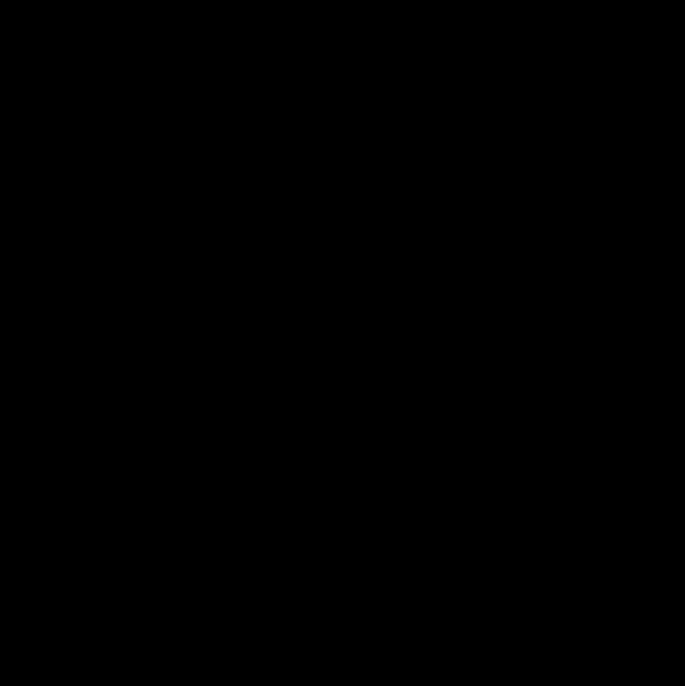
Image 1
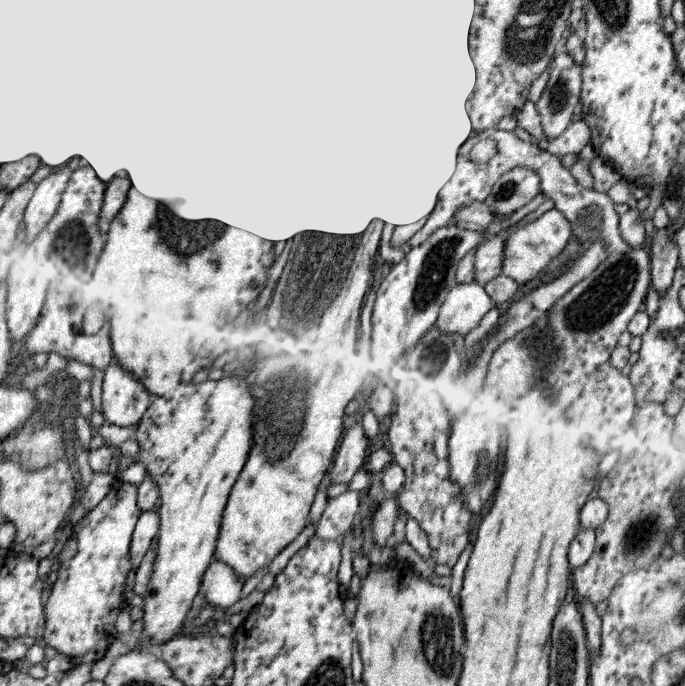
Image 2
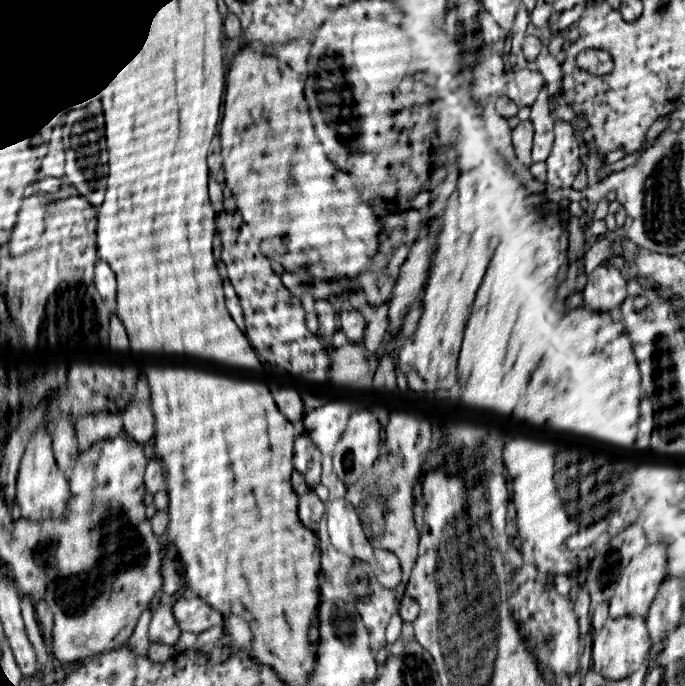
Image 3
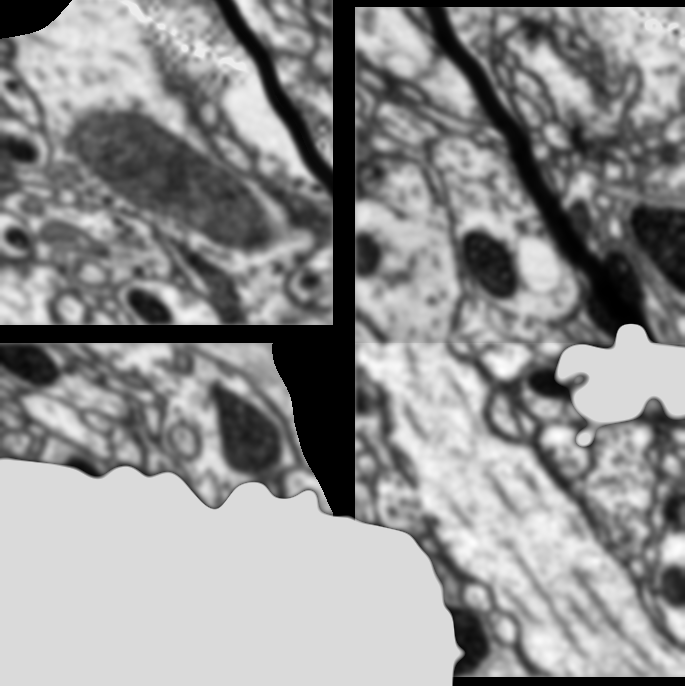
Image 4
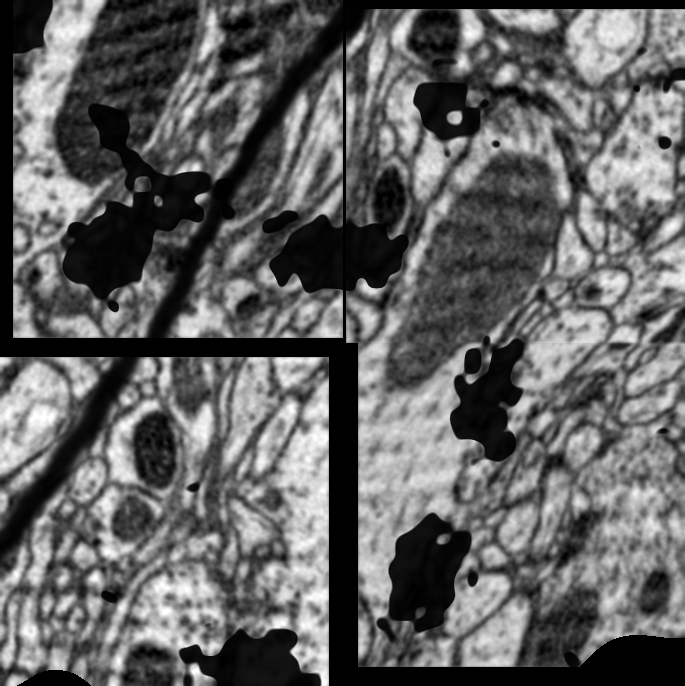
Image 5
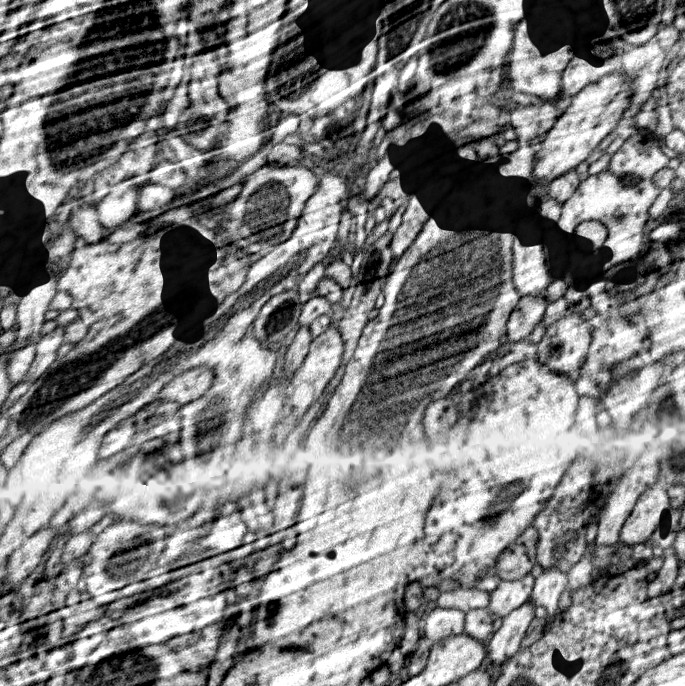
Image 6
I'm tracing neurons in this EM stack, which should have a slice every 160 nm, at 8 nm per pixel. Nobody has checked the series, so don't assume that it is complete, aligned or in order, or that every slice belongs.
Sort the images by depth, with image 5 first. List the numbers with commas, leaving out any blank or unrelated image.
5, 6, 2, 4, 3

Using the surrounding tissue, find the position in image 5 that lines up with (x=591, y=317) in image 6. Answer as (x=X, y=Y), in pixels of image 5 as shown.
(x=619, y=279)

